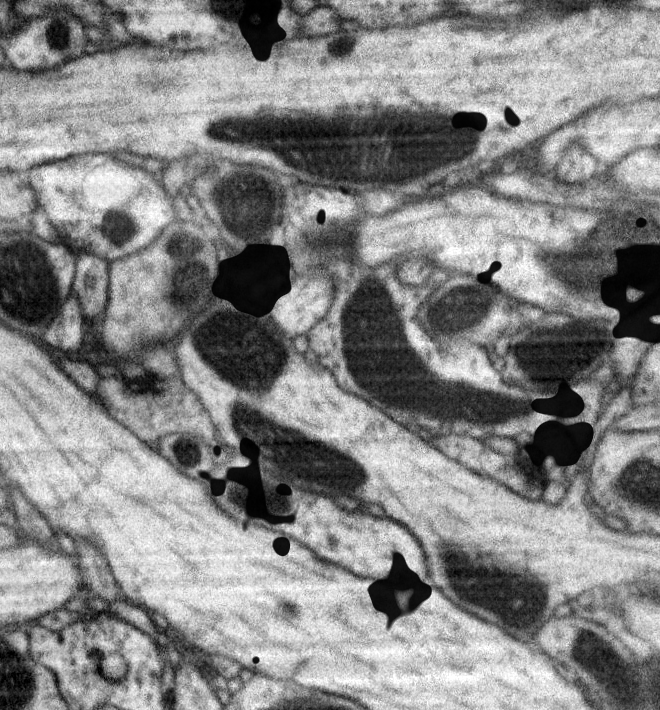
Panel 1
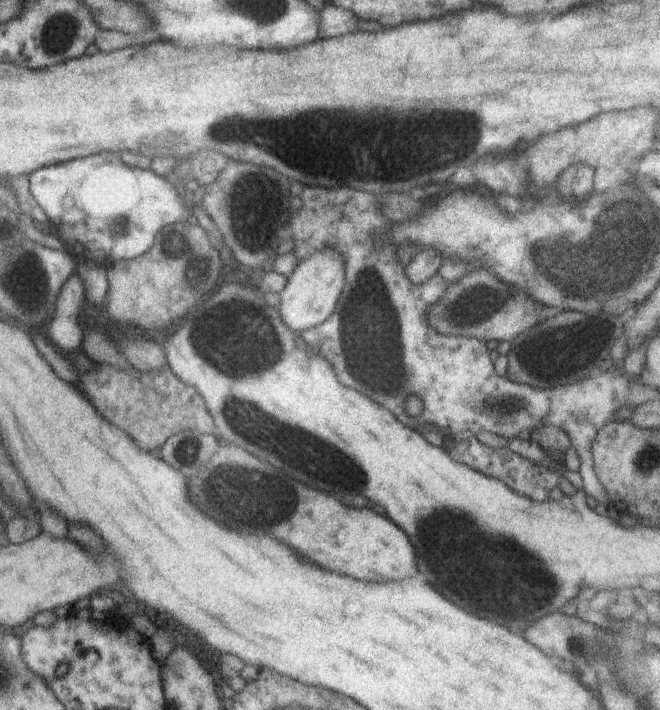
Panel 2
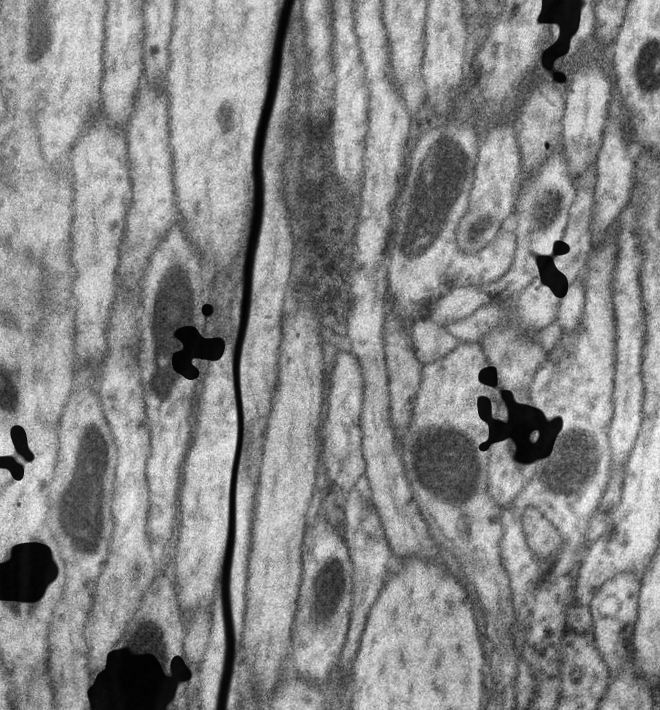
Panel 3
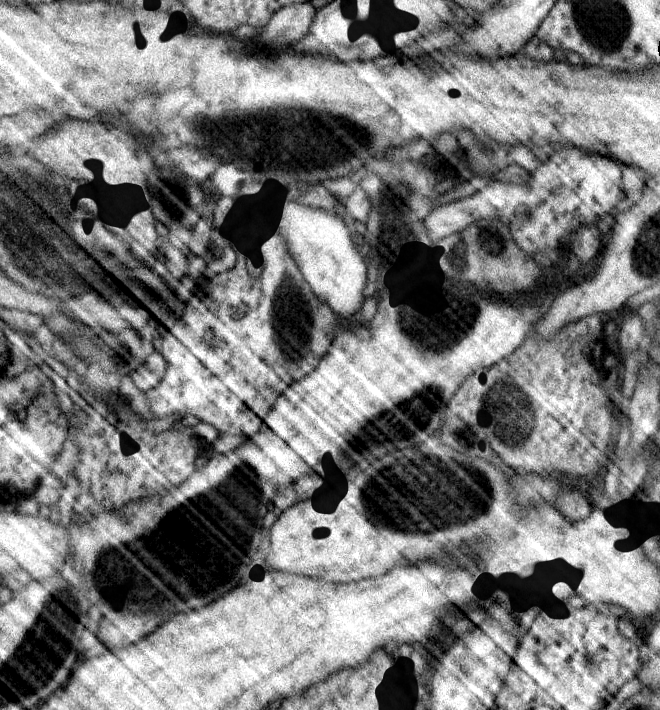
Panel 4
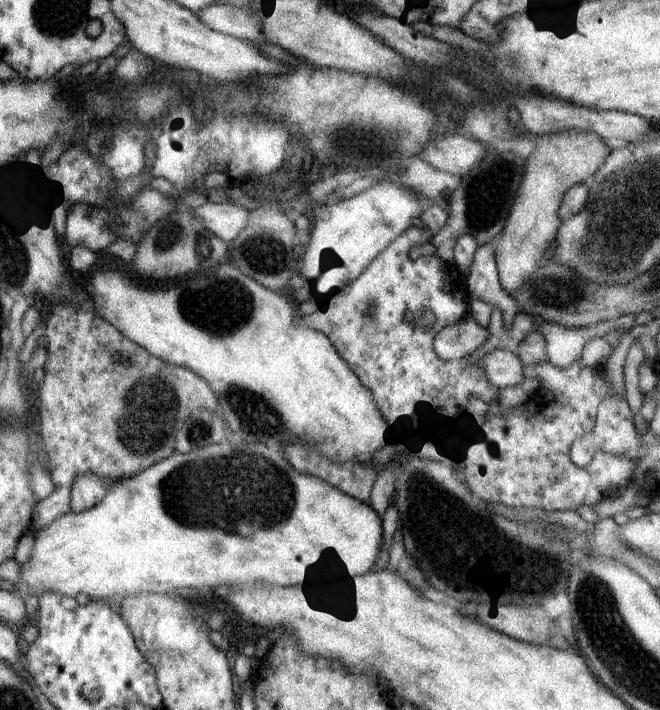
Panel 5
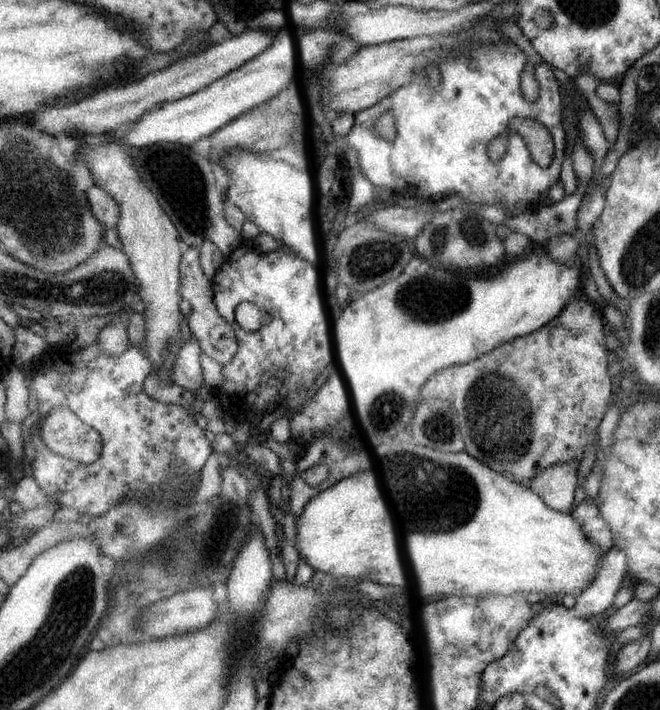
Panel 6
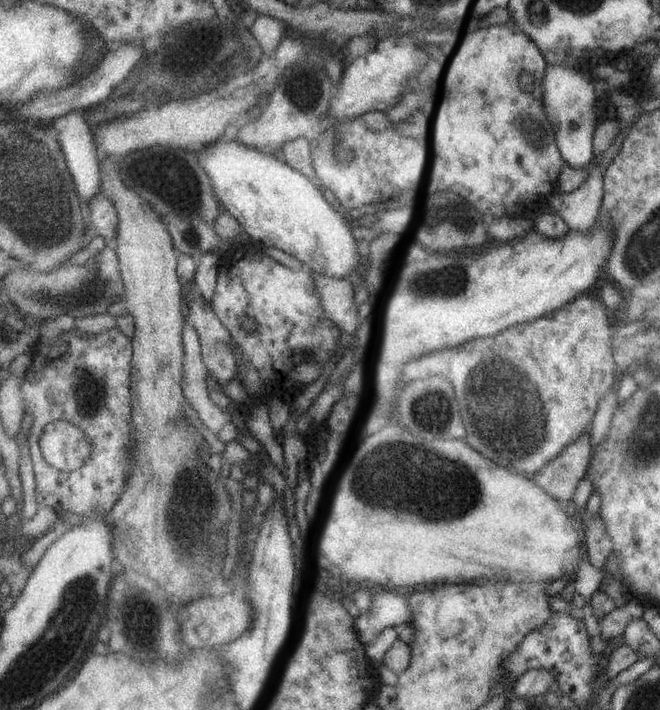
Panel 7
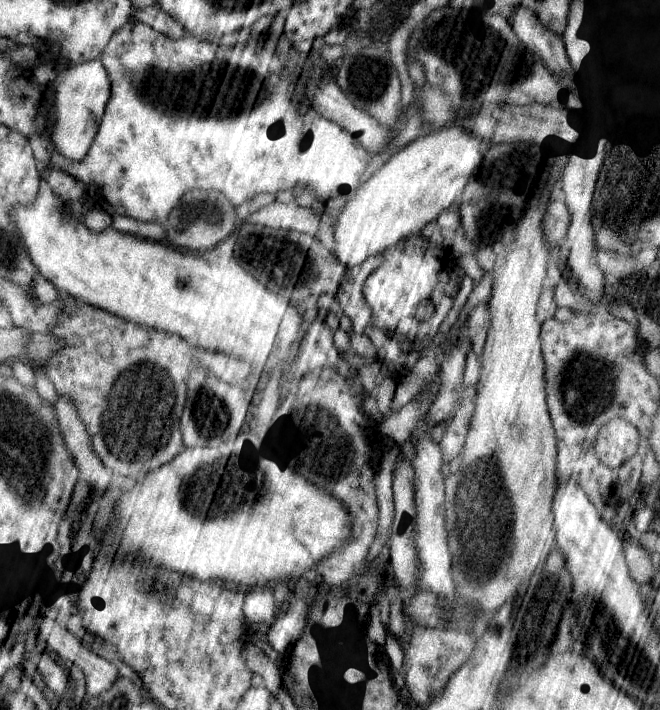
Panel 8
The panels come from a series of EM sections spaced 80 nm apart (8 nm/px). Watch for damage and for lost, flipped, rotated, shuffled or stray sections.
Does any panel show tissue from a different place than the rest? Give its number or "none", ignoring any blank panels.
3

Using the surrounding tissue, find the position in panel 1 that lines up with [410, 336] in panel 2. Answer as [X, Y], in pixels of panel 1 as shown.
[410, 336]

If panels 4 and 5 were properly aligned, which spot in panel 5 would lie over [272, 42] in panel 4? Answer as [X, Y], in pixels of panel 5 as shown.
[387, 42]

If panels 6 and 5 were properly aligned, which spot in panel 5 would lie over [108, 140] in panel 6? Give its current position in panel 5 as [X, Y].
[561, 142]

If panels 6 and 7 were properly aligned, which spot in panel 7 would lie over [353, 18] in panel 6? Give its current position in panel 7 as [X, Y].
[381, 17]

